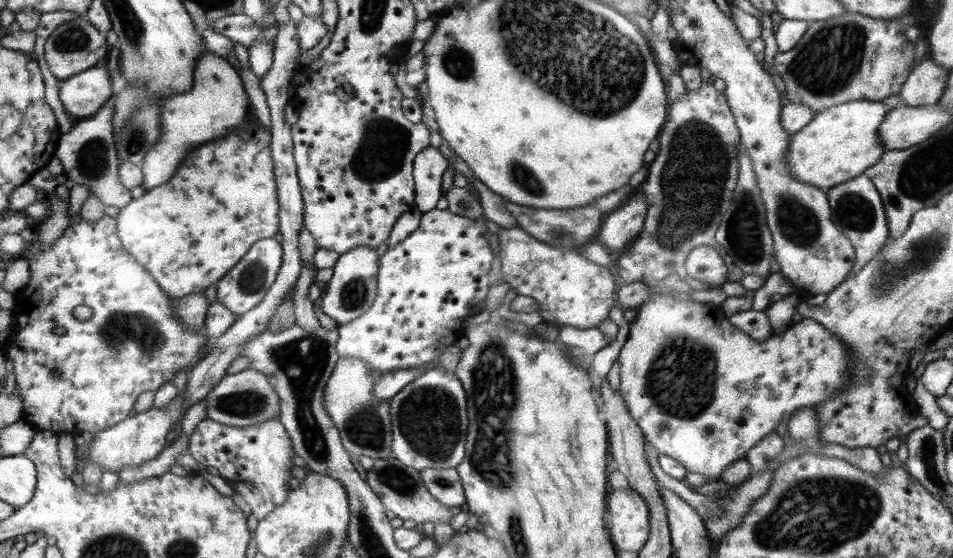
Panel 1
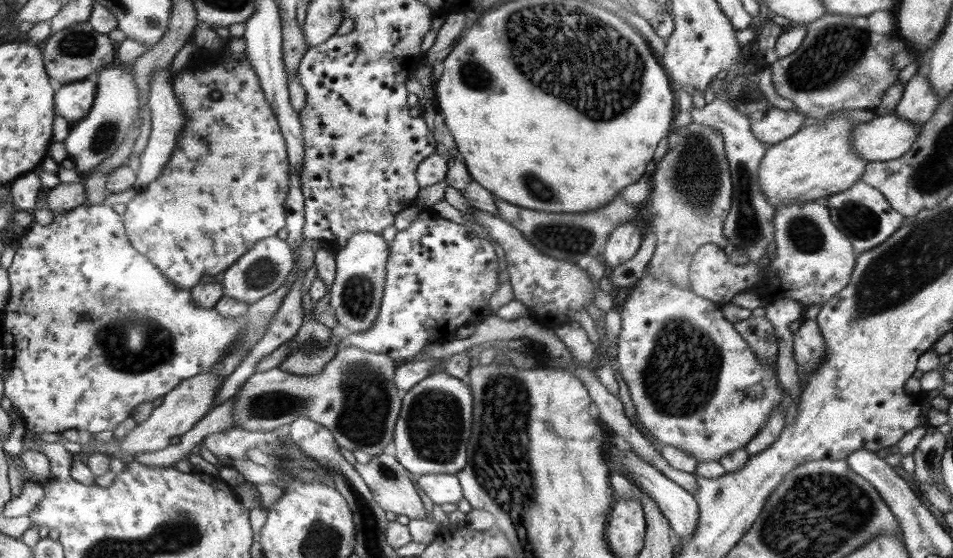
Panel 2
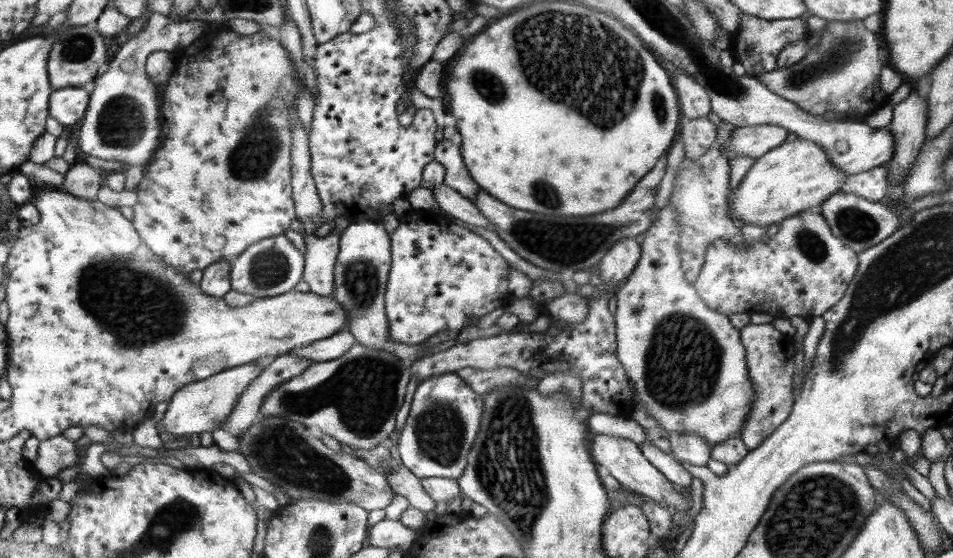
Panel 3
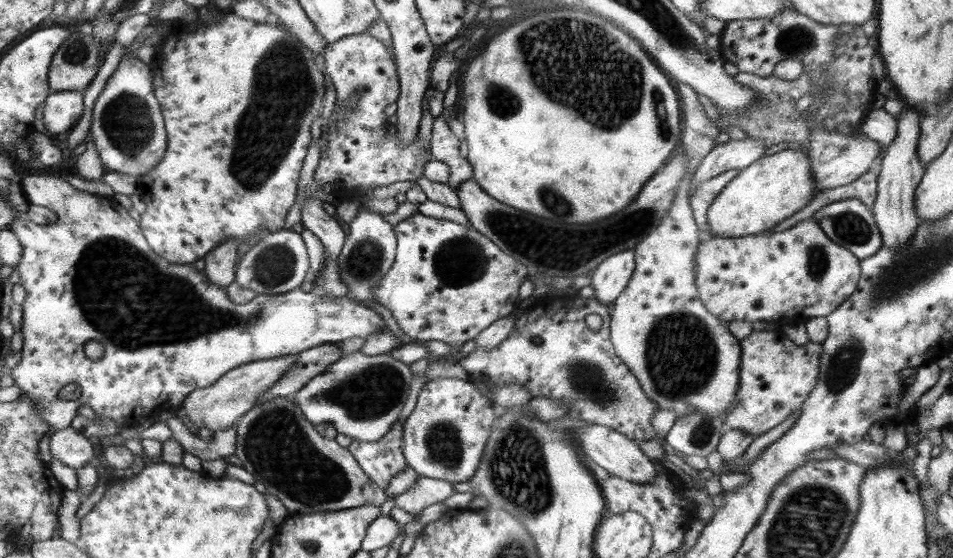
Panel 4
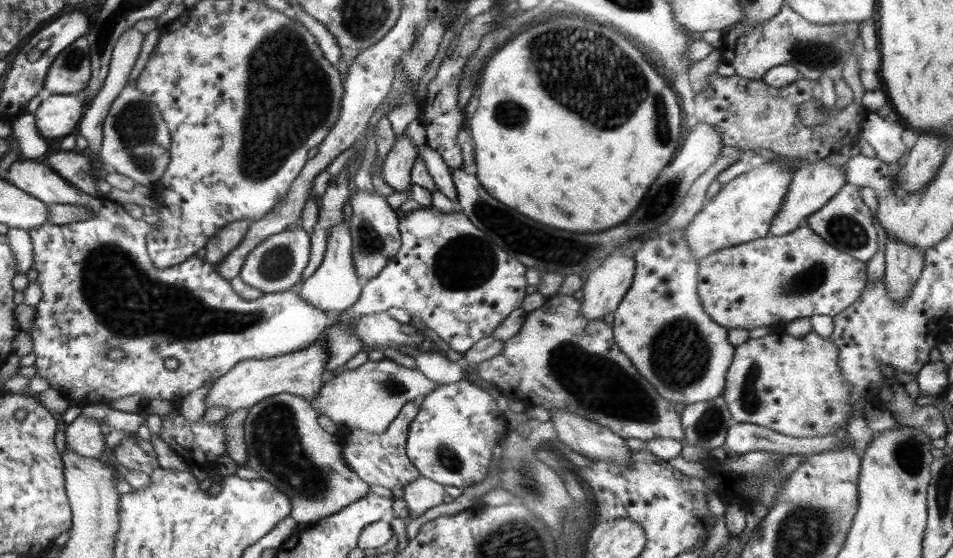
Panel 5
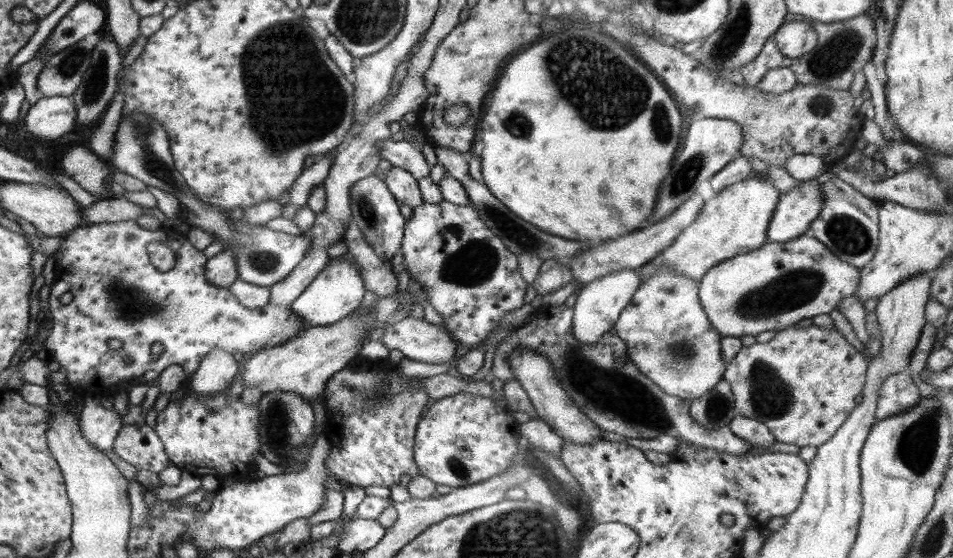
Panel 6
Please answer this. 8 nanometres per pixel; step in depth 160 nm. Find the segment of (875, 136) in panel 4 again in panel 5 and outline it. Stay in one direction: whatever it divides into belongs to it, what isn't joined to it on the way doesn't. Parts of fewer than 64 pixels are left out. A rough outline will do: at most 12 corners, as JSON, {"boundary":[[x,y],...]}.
{"boundary":[[877,112],[862,121],[860,136],[886,165],[901,163],[909,149],[904,127]]}

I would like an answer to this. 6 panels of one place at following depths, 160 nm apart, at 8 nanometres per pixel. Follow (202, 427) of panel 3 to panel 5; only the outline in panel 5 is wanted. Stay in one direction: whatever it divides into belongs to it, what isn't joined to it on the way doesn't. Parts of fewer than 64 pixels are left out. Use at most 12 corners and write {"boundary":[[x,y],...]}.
{"boundary":[[325,336],[246,359],[214,380],[206,410],[250,410],[281,393],[310,402],[323,385]]}

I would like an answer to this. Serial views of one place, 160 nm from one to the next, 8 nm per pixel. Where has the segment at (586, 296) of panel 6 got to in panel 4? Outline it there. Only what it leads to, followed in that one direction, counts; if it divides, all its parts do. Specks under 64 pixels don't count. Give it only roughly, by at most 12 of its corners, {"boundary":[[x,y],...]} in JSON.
{"boundary":[[624,250],[590,274],[594,297],[608,305],[626,288],[636,268]]}

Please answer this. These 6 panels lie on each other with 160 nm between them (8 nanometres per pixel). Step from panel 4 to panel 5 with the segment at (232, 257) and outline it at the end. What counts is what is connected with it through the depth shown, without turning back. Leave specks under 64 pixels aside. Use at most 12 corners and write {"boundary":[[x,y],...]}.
{"boundary":[[252,221],[225,224],[205,244],[205,259],[216,266],[236,248]]}

